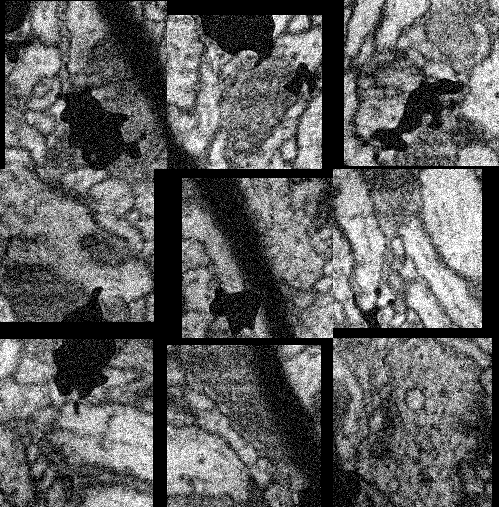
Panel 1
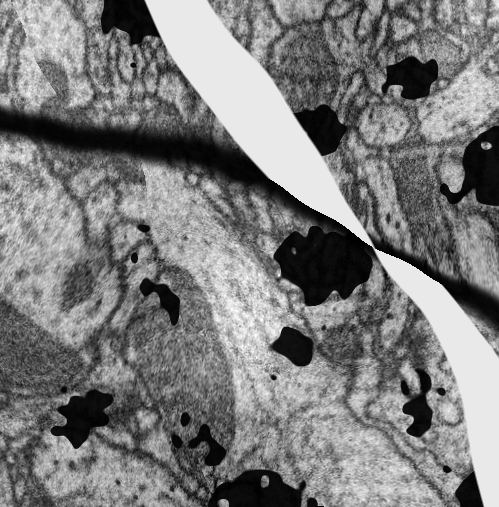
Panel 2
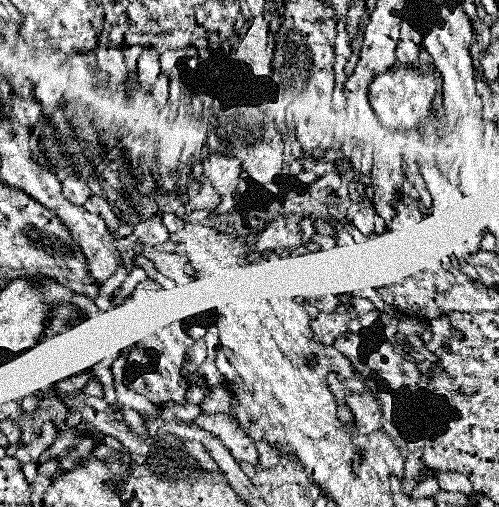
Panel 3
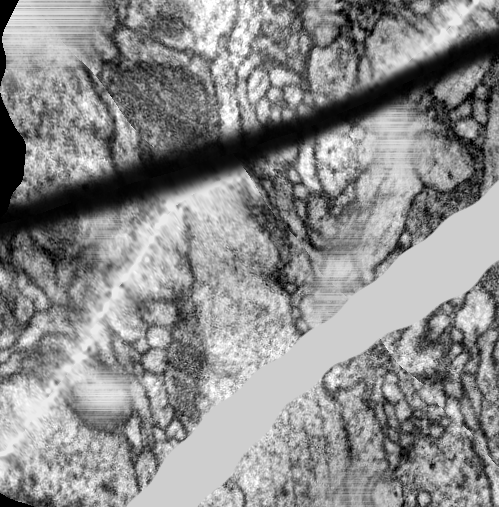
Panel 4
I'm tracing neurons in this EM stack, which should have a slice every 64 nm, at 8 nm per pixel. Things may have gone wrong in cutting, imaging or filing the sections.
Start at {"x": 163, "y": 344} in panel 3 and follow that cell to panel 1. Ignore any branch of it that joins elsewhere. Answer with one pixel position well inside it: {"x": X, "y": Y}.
{"x": 202, "y": 300}

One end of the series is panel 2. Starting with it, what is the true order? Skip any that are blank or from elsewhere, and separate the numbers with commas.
2, 1, 4, 3

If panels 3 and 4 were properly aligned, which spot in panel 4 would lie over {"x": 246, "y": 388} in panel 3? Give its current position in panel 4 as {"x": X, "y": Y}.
{"x": 199, "y": 366}

